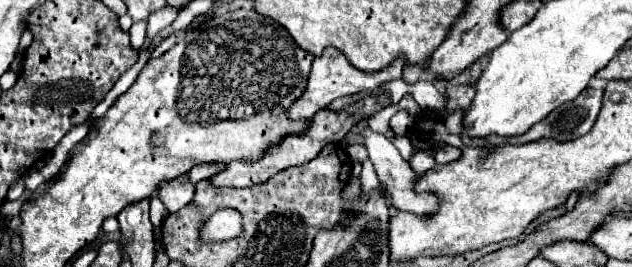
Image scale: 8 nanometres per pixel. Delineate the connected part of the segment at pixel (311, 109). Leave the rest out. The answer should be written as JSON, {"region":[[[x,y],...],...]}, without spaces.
{"region":[[[325,48],[323,56],[313,60],[307,90],[303,92],[303,96],[295,104],[291,104],[289,118],[293,118],[293,120],[309,120],[315,112],[323,110],[325,106],[329,106],[337,98],[351,96],[351,94],[357,94],[357,92],[363,92],[363,90],[377,90],[381,84],[401,78],[403,66],[405,66],[405,58],[399,56],[399,58],[393,60],[391,66],[387,66],[387,68],[383,68],[379,72],[363,72],[363,70],[357,70],[355,66],[351,66],[351,62],[345,58],[345,54],[339,52],[337,48]]]}

